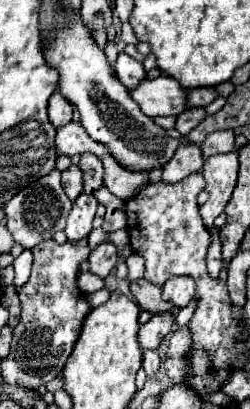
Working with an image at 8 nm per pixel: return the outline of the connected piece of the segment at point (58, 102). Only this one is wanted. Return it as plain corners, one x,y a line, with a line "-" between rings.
56,91
52,97
50,97
50,103
48,103
48,117
50,117
50,123
54,127
62,127
66,123
72,121
72,113
74,113
74,107
72,103
60,95
60,91

